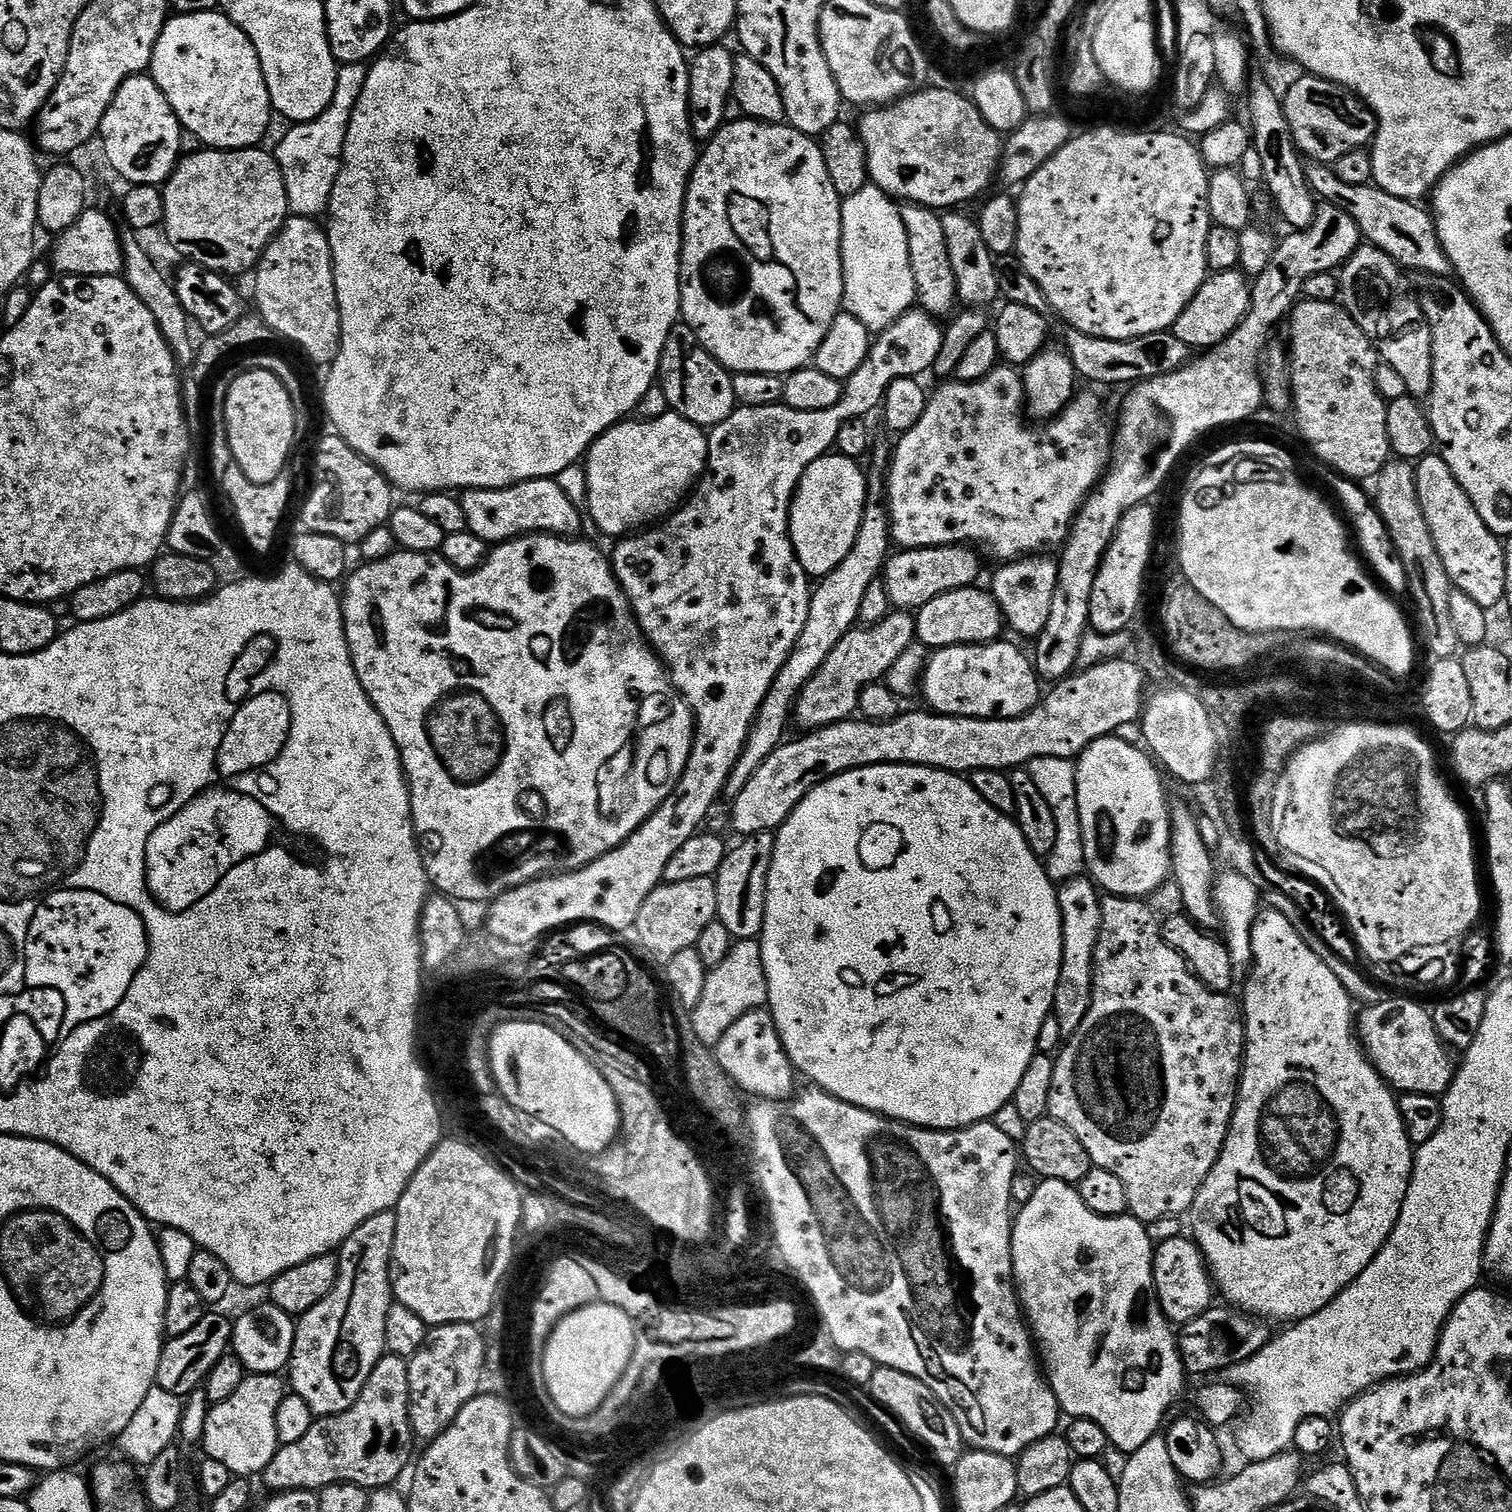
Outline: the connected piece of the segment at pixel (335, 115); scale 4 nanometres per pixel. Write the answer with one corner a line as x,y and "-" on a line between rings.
368,64
343,65
337,74
333,101
327,106
325,112
313,121
306,121
305,124
293,123
288,128
289,132
281,138
280,145
274,148
276,161
286,182
286,198
291,215
320,218
327,213
334,182
338,182
338,174
344,161
344,147
350,118
366,86
368,69

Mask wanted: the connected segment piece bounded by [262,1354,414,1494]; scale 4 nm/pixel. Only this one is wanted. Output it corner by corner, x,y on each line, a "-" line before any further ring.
385,1354
374,1366
358,1402
350,1410
313,1419
303,1438
277,1448
270,1466
262,1473
269,1493
316,1492
331,1484
356,1484
369,1490
395,1485
408,1459
409,1464
413,1459
409,1402
408,1360

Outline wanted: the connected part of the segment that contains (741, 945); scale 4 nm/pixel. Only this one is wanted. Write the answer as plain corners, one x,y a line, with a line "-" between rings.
759,939
736,940
730,954
718,966
708,969
706,986
702,986
702,998
698,1006
691,1009
694,1031
704,1044
714,1046
730,1030
730,1026
755,1008
762,1008
768,1002
766,970
762,966
762,950

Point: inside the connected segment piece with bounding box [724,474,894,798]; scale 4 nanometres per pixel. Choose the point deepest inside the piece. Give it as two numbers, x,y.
835,607

